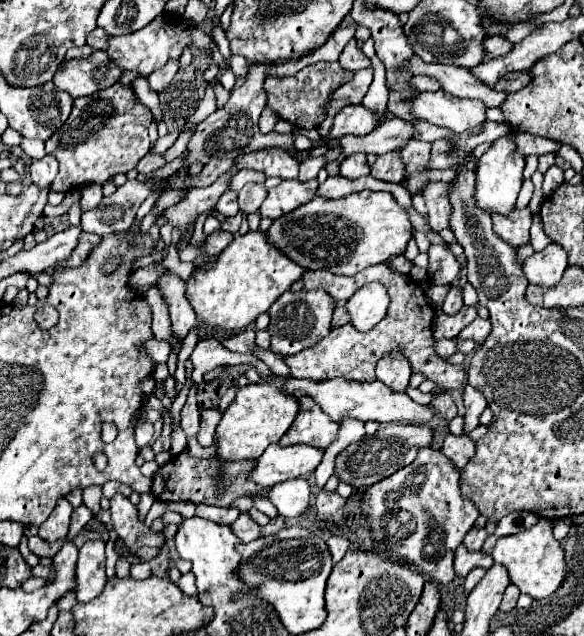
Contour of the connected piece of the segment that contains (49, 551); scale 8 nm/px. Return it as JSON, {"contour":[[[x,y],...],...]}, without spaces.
{"contour":[[[38,535],[34,537],[28,537],[28,549],[36,555],[36,557],[54,557],[62,547],[62,541],[56,541],[56,543],[46,543],[44,539],[40,539]]]}

